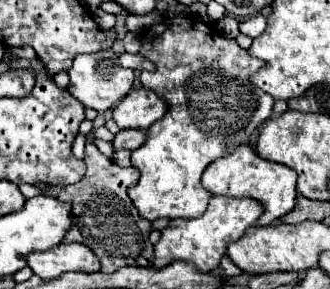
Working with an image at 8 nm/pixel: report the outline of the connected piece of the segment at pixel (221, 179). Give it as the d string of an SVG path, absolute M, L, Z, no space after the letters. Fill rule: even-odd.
M238 145L232 153L228 153L226 157L220 157L218 161L212 161L206 167L206 171L202 175L202 185L210 193L216 189L252 191L254 199L268 199L266 213L263 213L255 223L257 226L267 226L274 223L278 217L282 217L294 209L294 205L296 205L296 177L298 175L294 169L262 159L250 145ZM220 165L230 165L230 167L222 167L222 171L220 171Z

